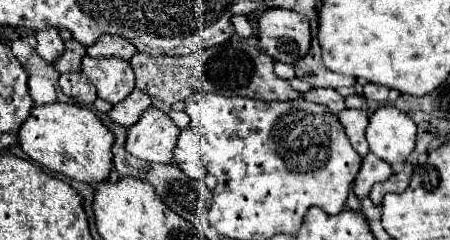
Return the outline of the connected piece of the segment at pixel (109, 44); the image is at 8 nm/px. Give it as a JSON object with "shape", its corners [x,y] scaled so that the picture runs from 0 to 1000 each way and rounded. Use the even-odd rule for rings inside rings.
{"shape":[[[231,146],[213,188],[196,196],[196,238],[271,238],[289,246],[302,221],[302,196],[262,146]]]}

